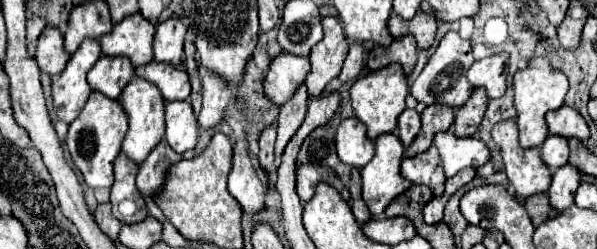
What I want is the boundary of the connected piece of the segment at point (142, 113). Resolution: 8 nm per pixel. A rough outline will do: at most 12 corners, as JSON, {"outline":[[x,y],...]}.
{"outline":[[134,76],[120,102],[122,150],[142,164],[164,138],[164,98]]}

